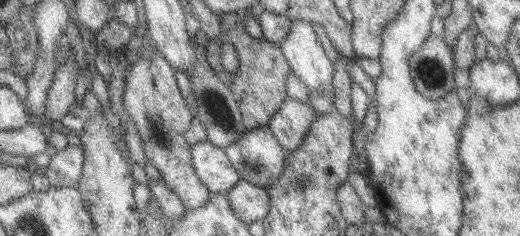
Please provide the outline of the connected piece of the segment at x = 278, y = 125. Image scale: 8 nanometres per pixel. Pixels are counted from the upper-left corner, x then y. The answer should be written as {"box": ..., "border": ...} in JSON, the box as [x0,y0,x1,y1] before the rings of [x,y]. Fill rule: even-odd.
{"box":[267,97,319,153],"border":[[[287,97],[267,126],[283,150],[290,153],[303,144],[317,118],[319,114],[315,113],[309,100],[300,102]]]}

